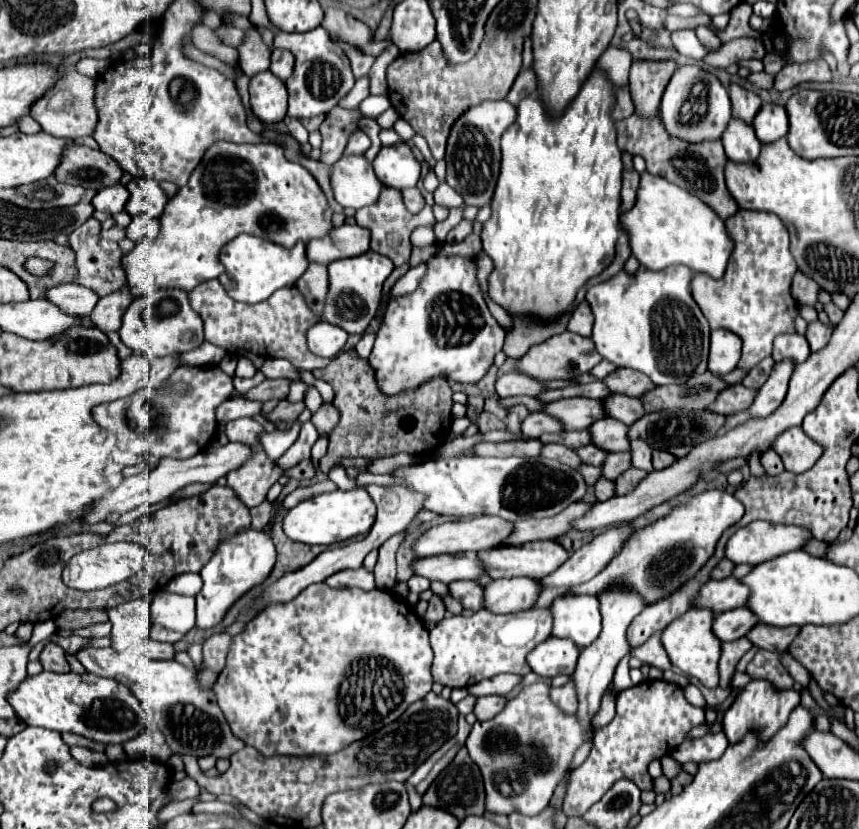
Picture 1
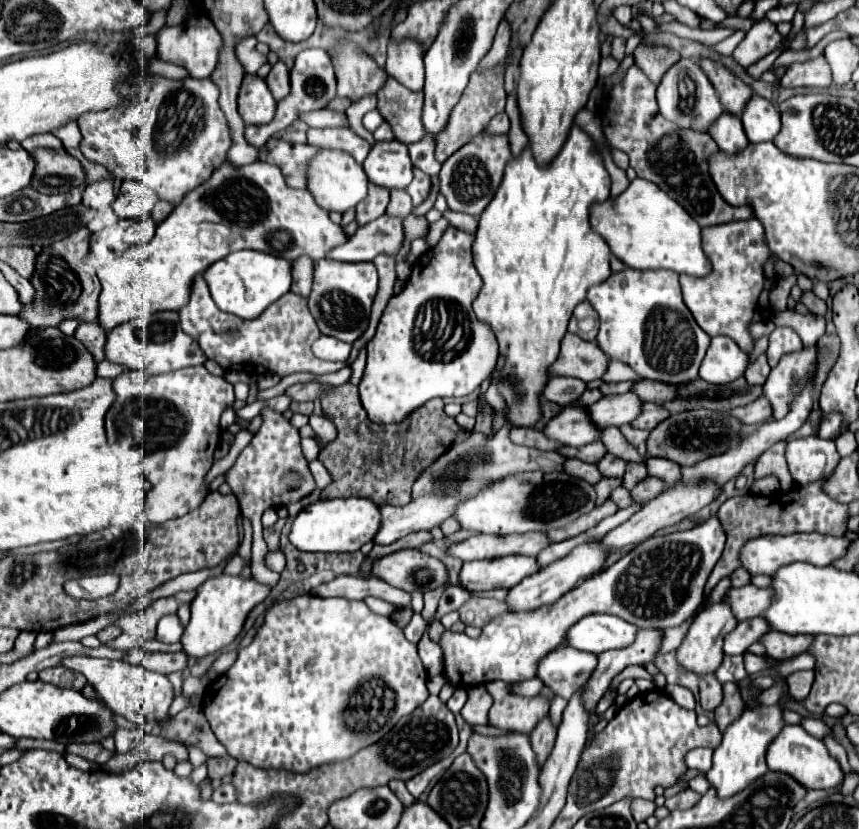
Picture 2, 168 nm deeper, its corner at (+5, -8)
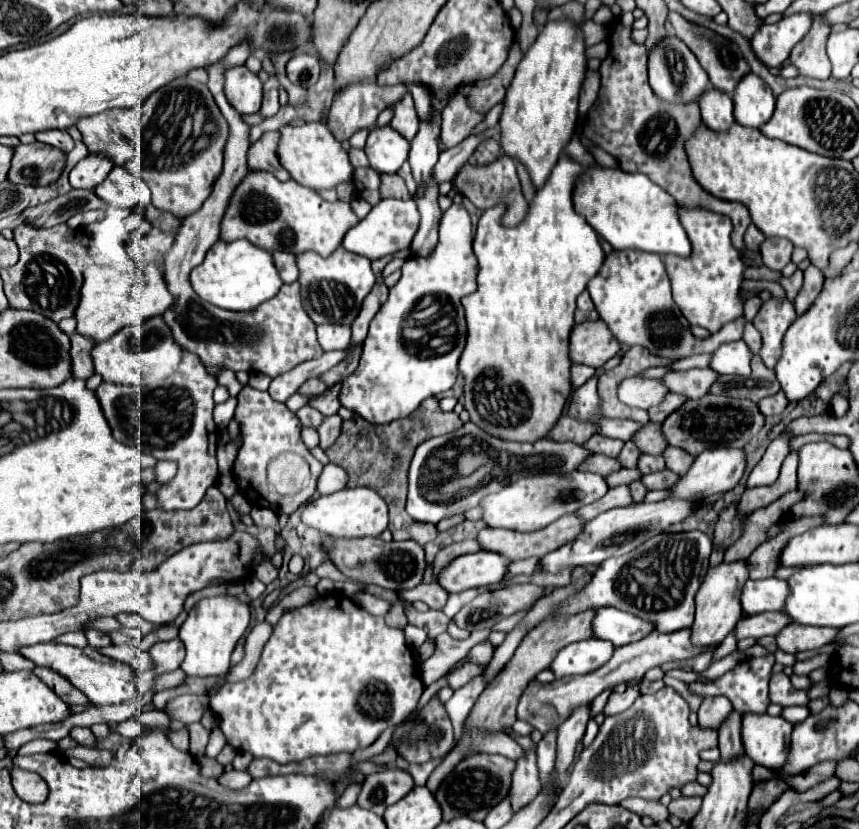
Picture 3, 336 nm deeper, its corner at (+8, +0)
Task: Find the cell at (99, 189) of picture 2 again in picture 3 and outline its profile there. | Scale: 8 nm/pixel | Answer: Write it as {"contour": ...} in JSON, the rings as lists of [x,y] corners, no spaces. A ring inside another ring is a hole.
{"contour":[[[87,155],[85,159],[81,159],[71,175],[71,187],[75,189],[95,189],[99,183],[105,181],[105,177],[109,175],[109,171],[113,169],[113,163],[109,157],[103,155]]]}

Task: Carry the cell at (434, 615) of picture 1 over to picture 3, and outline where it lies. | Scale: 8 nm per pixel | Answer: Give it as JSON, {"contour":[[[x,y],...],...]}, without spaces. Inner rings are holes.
{"contour":[[[473,539],[459,541],[459,543],[451,543],[451,545],[443,547],[437,553],[437,557],[435,557],[435,577],[437,577],[439,569],[443,569],[451,559],[455,559],[459,555],[465,555],[465,553],[477,553],[477,551],[481,551],[481,545],[477,541],[473,541]]]}

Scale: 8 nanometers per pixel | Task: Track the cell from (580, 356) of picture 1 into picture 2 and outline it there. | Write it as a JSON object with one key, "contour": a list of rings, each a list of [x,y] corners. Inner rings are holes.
{"contour":[[[566,333],[558,359],[550,367],[550,375],[576,377],[582,381],[594,381],[608,369],[608,357],[598,349],[596,343],[588,343],[578,335]]]}

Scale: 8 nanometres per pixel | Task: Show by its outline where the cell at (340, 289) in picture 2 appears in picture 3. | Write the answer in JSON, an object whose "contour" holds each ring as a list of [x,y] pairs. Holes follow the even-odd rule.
{"contour":[[[339,247],[331,257],[321,257],[317,253],[299,253],[299,283],[301,283],[301,303],[313,323],[337,323],[351,325],[359,315],[365,295],[375,285],[375,275],[371,271],[371,261],[367,257],[355,255]]]}

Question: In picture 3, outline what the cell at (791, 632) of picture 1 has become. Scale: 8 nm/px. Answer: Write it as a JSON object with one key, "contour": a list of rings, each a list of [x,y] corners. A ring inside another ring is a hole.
{"contour":[[[787,625],[777,635],[779,649],[787,653],[799,653],[799,651],[815,651],[835,641],[839,635],[839,629],[831,627],[811,627],[811,625]]]}

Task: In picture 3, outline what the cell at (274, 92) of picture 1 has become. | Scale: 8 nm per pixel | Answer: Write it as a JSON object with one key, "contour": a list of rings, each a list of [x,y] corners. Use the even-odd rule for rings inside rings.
{"contour":[[[237,65],[235,69],[227,69],[225,97],[241,115],[257,113],[261,109],[263,85],[245,65]]]}

